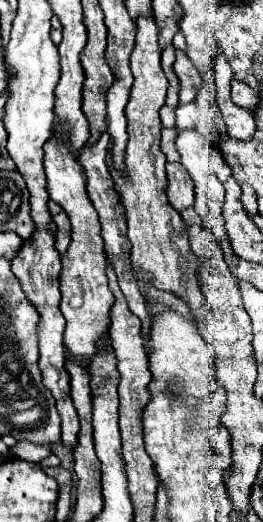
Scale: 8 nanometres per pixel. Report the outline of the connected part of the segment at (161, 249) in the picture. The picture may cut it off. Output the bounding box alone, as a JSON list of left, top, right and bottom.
[114,16,204,324]

